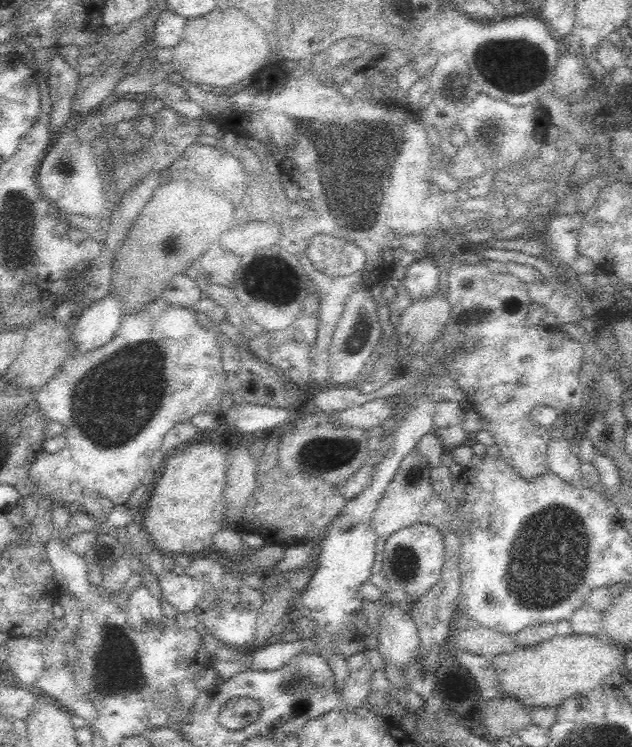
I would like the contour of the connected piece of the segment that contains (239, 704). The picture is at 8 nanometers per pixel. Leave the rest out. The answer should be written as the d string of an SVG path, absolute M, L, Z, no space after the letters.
M247 697L229 699L220 708L218 721L228 730L240 730L260 717L260 704Z

